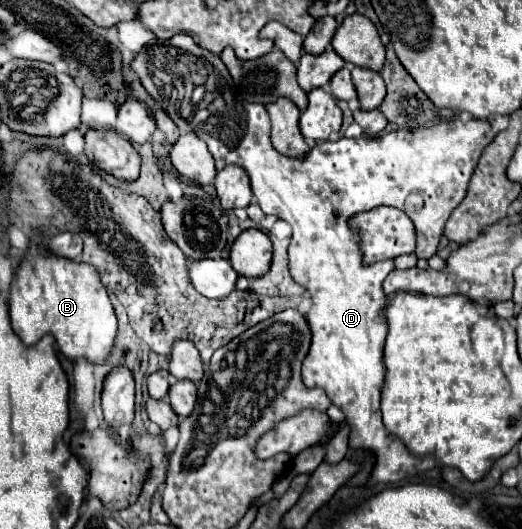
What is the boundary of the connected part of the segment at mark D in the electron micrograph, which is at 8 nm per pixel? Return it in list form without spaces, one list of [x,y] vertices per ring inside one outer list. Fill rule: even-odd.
[[[176,35],[176,37],[168,39],[168,41],[160,41],[160,39],[158,39],[156,43],[146,45],[146,49],[142,49],[142,51],[136,55],[136,59],[134,59],[134,63],[132,63],[132,69],[138,73],[138,77],[140,77],[142,85],[144,85],[144,89],[146,89],[154,99],[160,101],[160,105],[162,105],[164,111],[172,117],[172,121],[178,125],[180,131],[184,131],[184,133],[196,133],[202,141],[206,141],[208,151],[212,153],[218,171],[224,169],[226,165],[240,165],[242,169],[246,169],[246,173],[248,173],[248,177],[250,177],[250,181],[252,181],[252,191],[254,191],[256,203],[262,207],[262,211],[264,211],[266,215],[276,215],[278,219],[284,219],[284,221],[288,221],[288,223],[292,225],[294,235],[292,235],[292,243],[290,243],[290,273],[292,273],[294,281],[296,281],[298,285],[302,285],[306,291],[310,291],[310,295],[312,295],[312,309],[306,313],[306,319],[308,319],[310,329],[312,329],[312,347],[310,347],[308,357],[306,357],[304,363],[302,363],[302,381],[304,381],[308,387],[322,387],[322,389],[326,391],[326,395],[330,397],[330,401],[332,401],[336,407],[342,409],[342,413],[346,415],[346,421],[348,421],[350,427],[352,427],[352,433],[350,433],[350,447],[352,447],[352,449],[362,449],[362,447],[364,447],[364,449],[376,451],[376,465],[374,465],[374,473],[372,473],[372,477],[370,477],[370,483],[374,485],[374,483],[378,483],[378,481],[380,481],[380,483],[402,481],[402,479],[406,479],[406,477],[410,477],[410,475],[414,475],[414,473],[418,473],[418,471],[424,471],[424,469],[434,467],[434,465],[436,465],[434,457],[432,457],[432,461],[430,461],[428,457],[418,457],[418,455],[410,453],[410,451],[406,449],[406,445],[404,445],[396,435],[392,435],[392,433],[388,433],[388,431],[384,429],[382,413],[380,413],[380,391],[382,391],[382,381],[384,381],[384,375],[386,375],[386,373],[384,373],[384,361],[382,361],[384,353],[382,353],[382,351],[384,351],[384,341],[386,341],[388,325],[386,325],[386,317],[384,317],[386,295],[384,295],[384,291],[382,291],[382,281],[386,279],[386,275],[388,275],[390,271],[394,271],[394,261],[382,261],[382,263],[366,265],[366,263],[362,261],[362,257],[358,257],[358,253],[362,253],[362,251],[360,251],[360,241],[358,241],[358,235],[356,235],[354,231],[350,231],[348,219],[350,219],[352,215],[360,213],[360,211],[368,211],[370,207],[380,207],[380,205],[398,207],[398,209],[404,211],[404,213],[412,219],[412,223],[414,223],[414,229],[416,229],[416,255],[418,255],[418,257],[428,257],[428,259],[430,259],[432,255],[436,255],[436,247],[438,247],[438,241],[440,241],[440,237],[442,237],[444,223],[446,223],[446,219],[450,217],[450,213],[456,209],[456,205],[462,203],[462,199],[466,197],[466,185],[464,185],[464,183],[468,183],[468,179],[472,177],[472,173],[474,173],[474,169],[476,169],[476,165],[478,165],[478,159],[480,159],[484,147],[494,139],[490,121],[470,119],[468,123],[462,123],[460,119],[454,119],[454,121],[440,121],[438,125],[426,127],[426,129],[396,129],[396,131],[390,131],[390,133],[380,135],[380,137],[366,137],[366,135],[356,137],[356,139],[346,139],[346,137],[342,137],[342,139],[338,139],[338,143],[332,143],[332,141],[318,143],[318,145],[306,155],[306,159],[298,161],[298,159],[290,159],[290,157],[286,157],[286,155],[278,155],[278,153],[276,153],[276,149],[274,149],[272,143],[270,143],[270,119],[268,119],[268,113],[266,113],[264,105],[252,105],[252,103],[242,101],[242,99],[238,97],[238,91],[234,89],[234,81],[232,81],[228,69],[224,67],[224,63],[220,61],[220,57],[214,55],[214,53],[210,53],[210,51],[206,51],[206,49],[200,49],[200,47],[192,41],[192,37],[188,37],[188,35]]]

